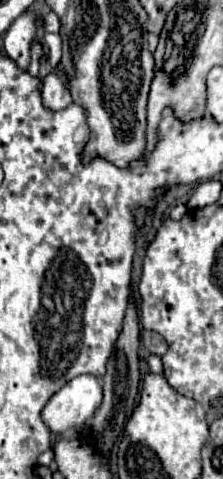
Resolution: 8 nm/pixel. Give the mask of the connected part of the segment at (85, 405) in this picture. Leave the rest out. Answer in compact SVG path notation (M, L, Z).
M90 374L78 376L48 400L42 410L42 422L50 428L52 434L64 434L82 428L94 416L100 402L100 380Z

